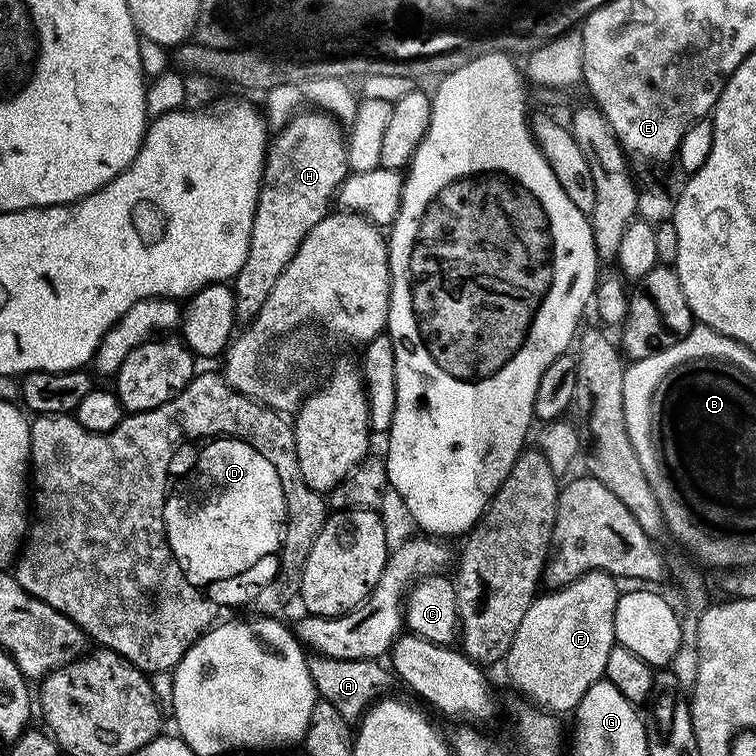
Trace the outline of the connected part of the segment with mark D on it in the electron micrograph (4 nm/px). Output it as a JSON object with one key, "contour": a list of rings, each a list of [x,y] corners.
{"contour":[[[212,438],[204,446],[180,489],[164,501],[164,531],[168,545],[182,566],[189,585],[194,588],[205,588],[216,580],[230,578],[247,570],[262,557],[277,553],[283,545],[288,518],[278,470],[274,470],[274,465],[258,454],[256,448],[235,438]]]}

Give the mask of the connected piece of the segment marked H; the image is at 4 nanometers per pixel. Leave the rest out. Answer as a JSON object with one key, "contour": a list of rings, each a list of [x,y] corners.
{"contour":[[[301,110],[293,116],[288,125],[275,133],[271,137],[268,151],[264,157],[264,180],[266,183],[260,189],[260,197],[256,203],[256,213],[254,214],[254,226],[250,230],[250,250],[246,250],[246,262],[242,262],[242,270],[238,270],[238,274],[234,278],[234,291],[236,293],[236,319],[240,322],[250,322],[258,314],[258,310],[262,310],[262,306],[266,306],[266,298],[270,298],[270,290],[274,290],[274,282],[278,282],[278,278],[282,274],[282,270],[286,270],[286,266],[290,262],[290,258],[294,258],[294,254],[298,250],[298,246],[302,246],[302,242],[306,238],[306,234],[310,234],[310,230],[314,230],[314,226],[318,226],[318,222],[322,222],[322,218],[328,215],[330,205],[340,185],[349,176],[350,169],[348,166],[348,145],[346,143],[346,132],[342,124],[332,115],[319,110]]]}

